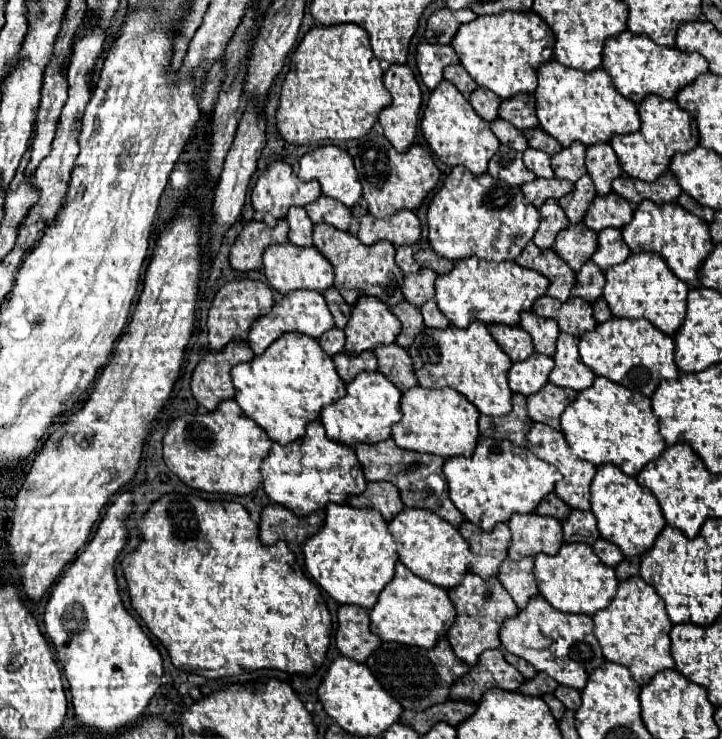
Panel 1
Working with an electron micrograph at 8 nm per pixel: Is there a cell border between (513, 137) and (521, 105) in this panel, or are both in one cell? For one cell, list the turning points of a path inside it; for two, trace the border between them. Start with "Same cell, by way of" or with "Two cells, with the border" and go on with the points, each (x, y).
Two cells, with the border (499, 118), (502, 118), (503, 120), (510, 122), (511, 124), (513, 124), (513, 126), (515, 126), (515, 128), (518, 128), (519, 130), (523, 131)

